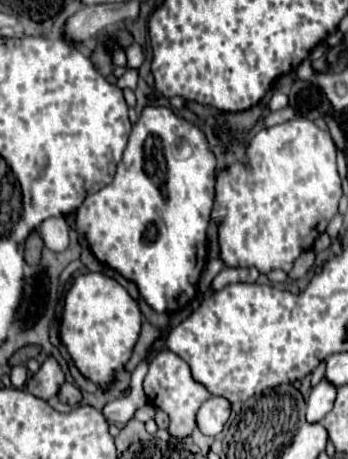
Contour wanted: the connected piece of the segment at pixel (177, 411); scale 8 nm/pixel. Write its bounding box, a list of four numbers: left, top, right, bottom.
[143,349,211,439]

